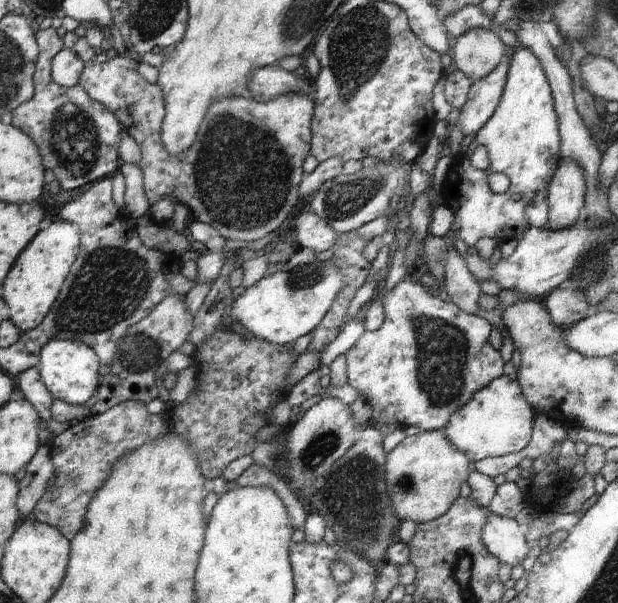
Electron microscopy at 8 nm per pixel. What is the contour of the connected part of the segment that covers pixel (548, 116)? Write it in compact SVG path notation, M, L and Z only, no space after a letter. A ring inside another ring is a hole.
M521 46L509 50L507 58L507 78L505 79L497 108L493 111L491 118L474 134L466 152L463 154L463 157L468 158L473 154L473 150L477 146L485 148L488 158L488 167L485 170L475 170L469 164L461 166L465 180L479 182L483 186L451 186L451 168L449 168L440 188L444 205L449 207L453 213L453 224L451 224L449 236L455 238L455 243L462 247L473 247L477 240L485 236L493 238L499 244L507 240L521 238L523 232L529 228L529 224L525 220L525 214L523 214L523 208L529 204L529 200L539 190L546 190L559 159L561 144L553 98L537 58L527 48ZM493 172L501 172L509 179L509 186L505 192L493 193L485 186L487 184L487 176Z

